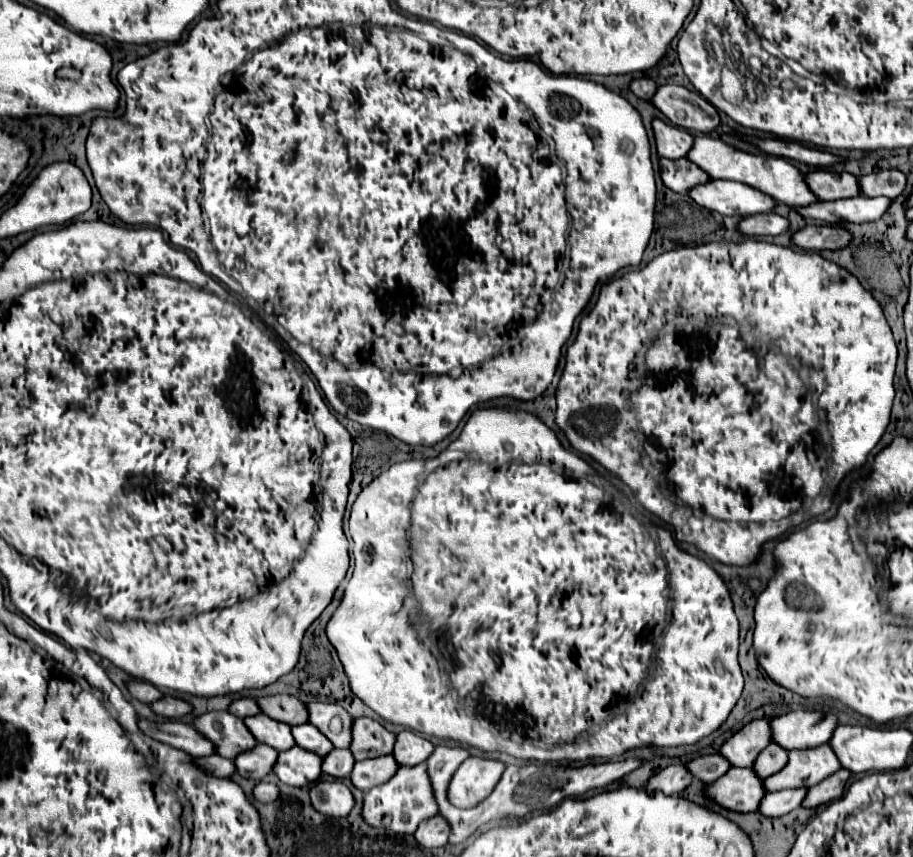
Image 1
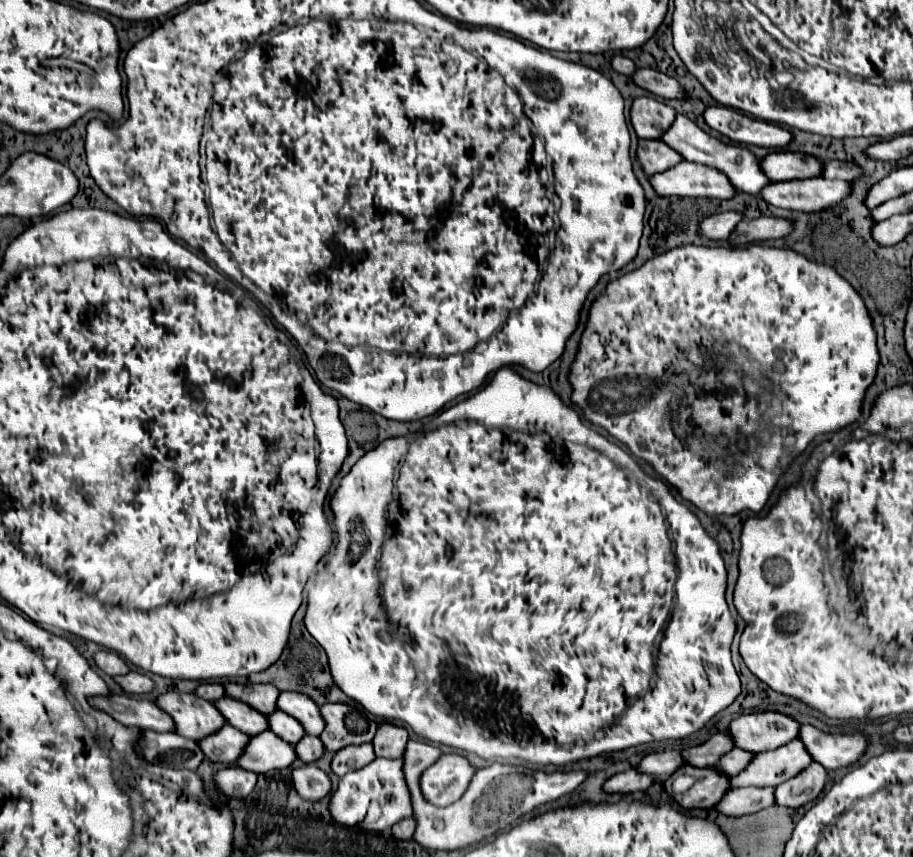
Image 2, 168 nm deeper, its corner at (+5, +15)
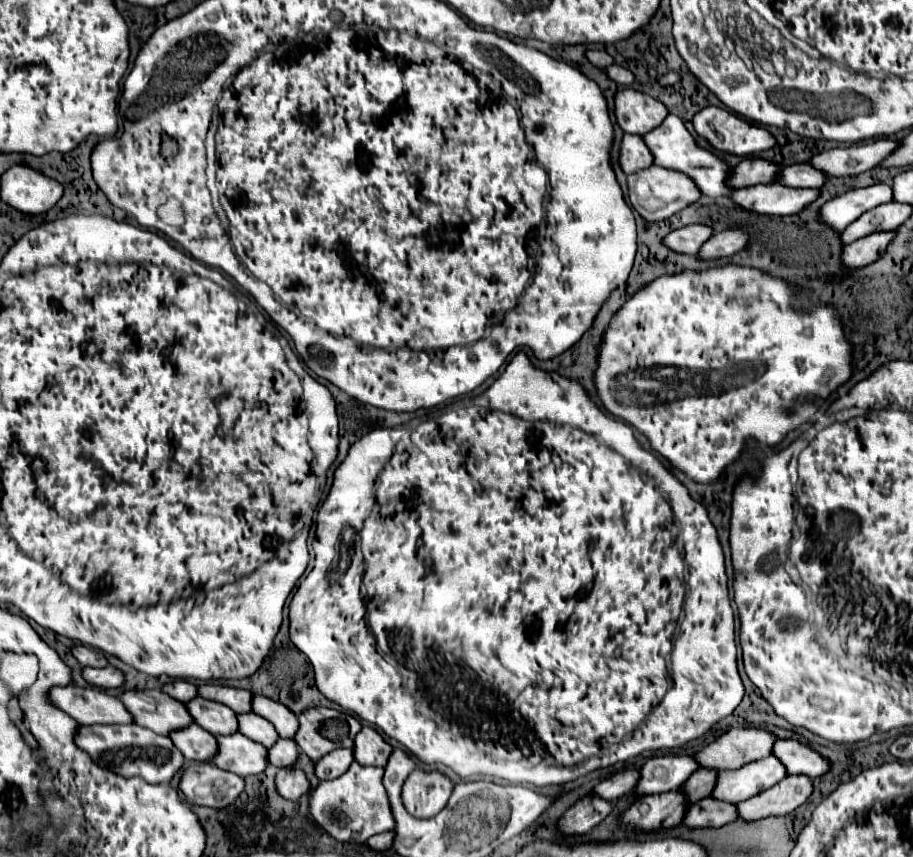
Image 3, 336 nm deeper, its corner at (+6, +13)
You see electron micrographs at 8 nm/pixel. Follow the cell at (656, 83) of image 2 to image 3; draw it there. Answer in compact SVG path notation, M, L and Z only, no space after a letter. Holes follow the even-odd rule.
M612 64L612 66L608 66L604 72L608 74L608 78L612 78L612 80L614 80L614 82L618 82L618 84L630 86L630 84L634 82L634 76L632 76L632 72L630 72L628 68L622 68L622 66L618 66L618 64Z

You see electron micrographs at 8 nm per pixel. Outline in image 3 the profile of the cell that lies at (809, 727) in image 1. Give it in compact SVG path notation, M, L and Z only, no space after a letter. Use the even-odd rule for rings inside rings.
M732 728L704 750L694 754L700 768L712 768L716 772L736 770L748 762L756 762L772 754L776 736L756 728Z

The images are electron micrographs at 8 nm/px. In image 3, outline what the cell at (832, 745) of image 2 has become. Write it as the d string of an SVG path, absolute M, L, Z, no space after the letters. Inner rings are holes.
M776 740L772 746L772 756L784 762L788 776L804 774L808 778L816 778L830 768L828 760L824 760L820 754L796 740Z

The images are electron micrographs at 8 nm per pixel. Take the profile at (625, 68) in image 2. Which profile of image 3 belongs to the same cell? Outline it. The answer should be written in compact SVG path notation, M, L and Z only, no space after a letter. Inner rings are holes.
M586 50L586 58L594 64L594 66L598 66L598 68L606 68L606 66L610 66L614 60L612 60L612 56L608 56L606 52L602 52L602 50Z

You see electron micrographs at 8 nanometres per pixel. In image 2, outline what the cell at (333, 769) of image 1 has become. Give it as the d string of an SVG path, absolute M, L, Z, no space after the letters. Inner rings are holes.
M305 736L297 742L295 750L297 750L297 758L301 762L311 764L311 762L317 762L325 754L325 744L321 744L319 736Z

